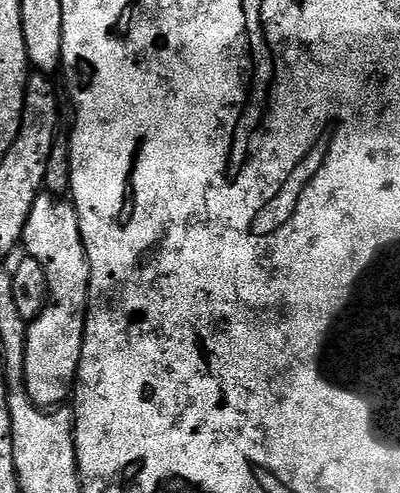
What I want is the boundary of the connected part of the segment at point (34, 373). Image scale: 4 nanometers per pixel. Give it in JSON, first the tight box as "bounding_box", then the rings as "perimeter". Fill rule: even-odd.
{"bounding_box":[22,194,90,410],"perimeter":[[[54,194],[39,195],[22,231],[22,244],[29,259],[40,262],[46,271],[48,302],[29,321],[24,350],[24,378],[28,398],[38,408],[53,410],[71,395],[82,353],[82,326],[86,290],[90,287],[90,267],[78,229],[78,215],[69,199]]]}

